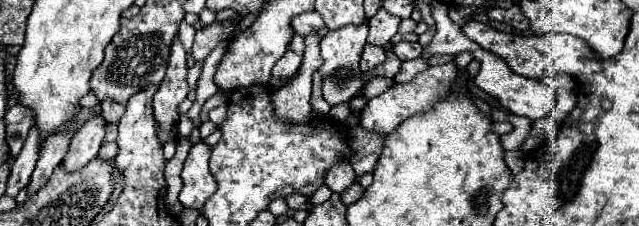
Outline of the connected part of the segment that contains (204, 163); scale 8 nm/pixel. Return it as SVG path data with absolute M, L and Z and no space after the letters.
M203 140L193 144L189 150L181 172L183 190L179 194L179 202L183 206L201 210L203 202L217 190L217 184L209 172L209 152L211 146L207 146Z

